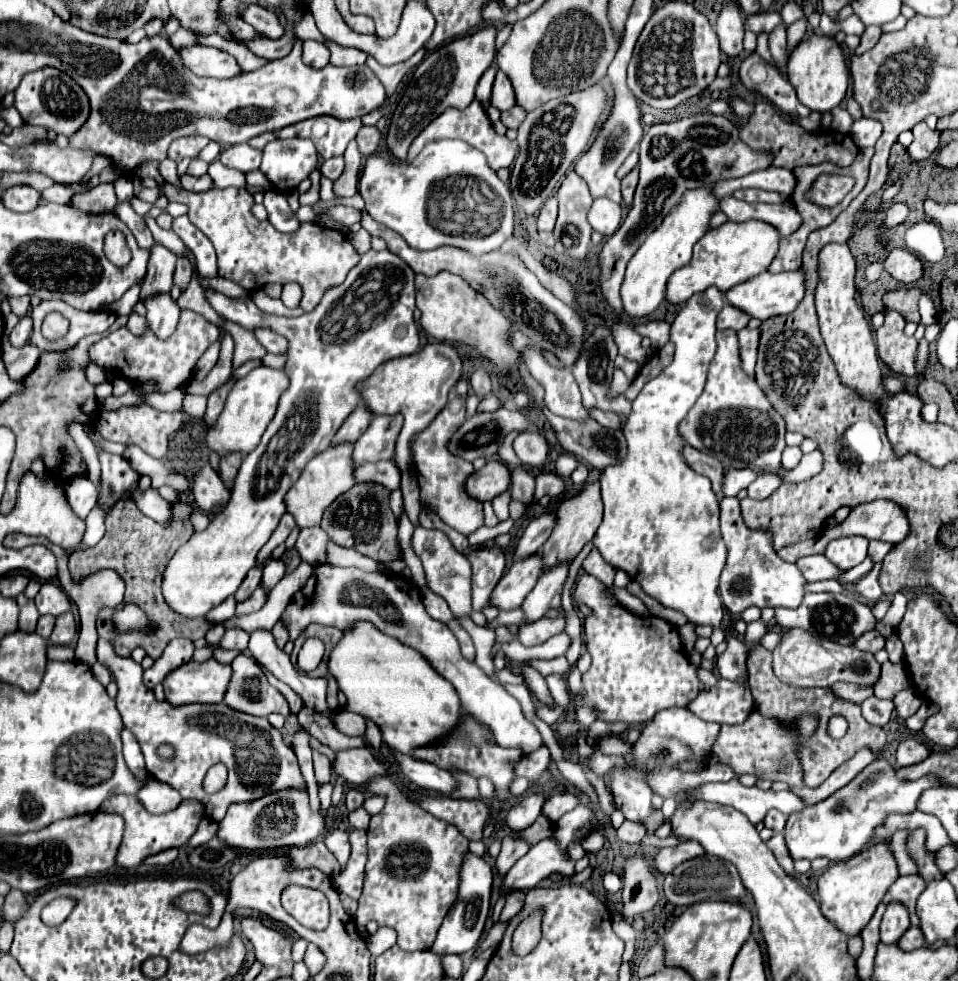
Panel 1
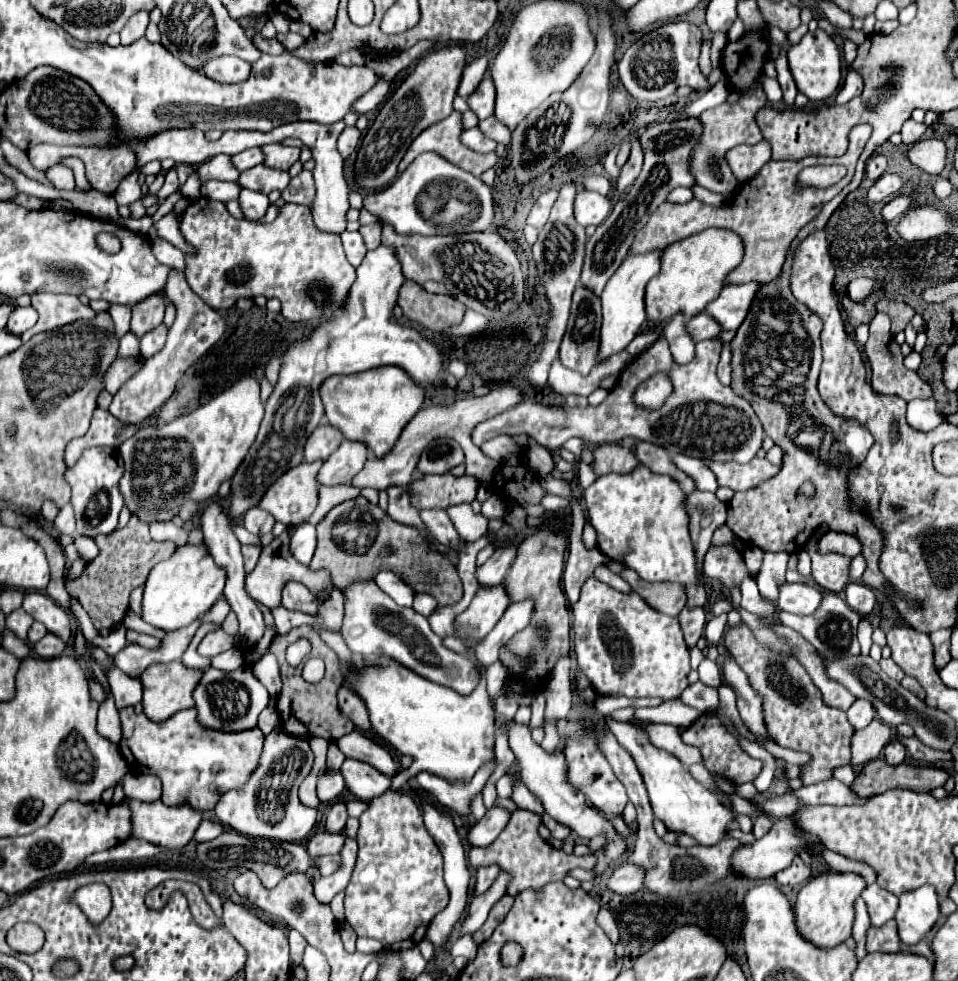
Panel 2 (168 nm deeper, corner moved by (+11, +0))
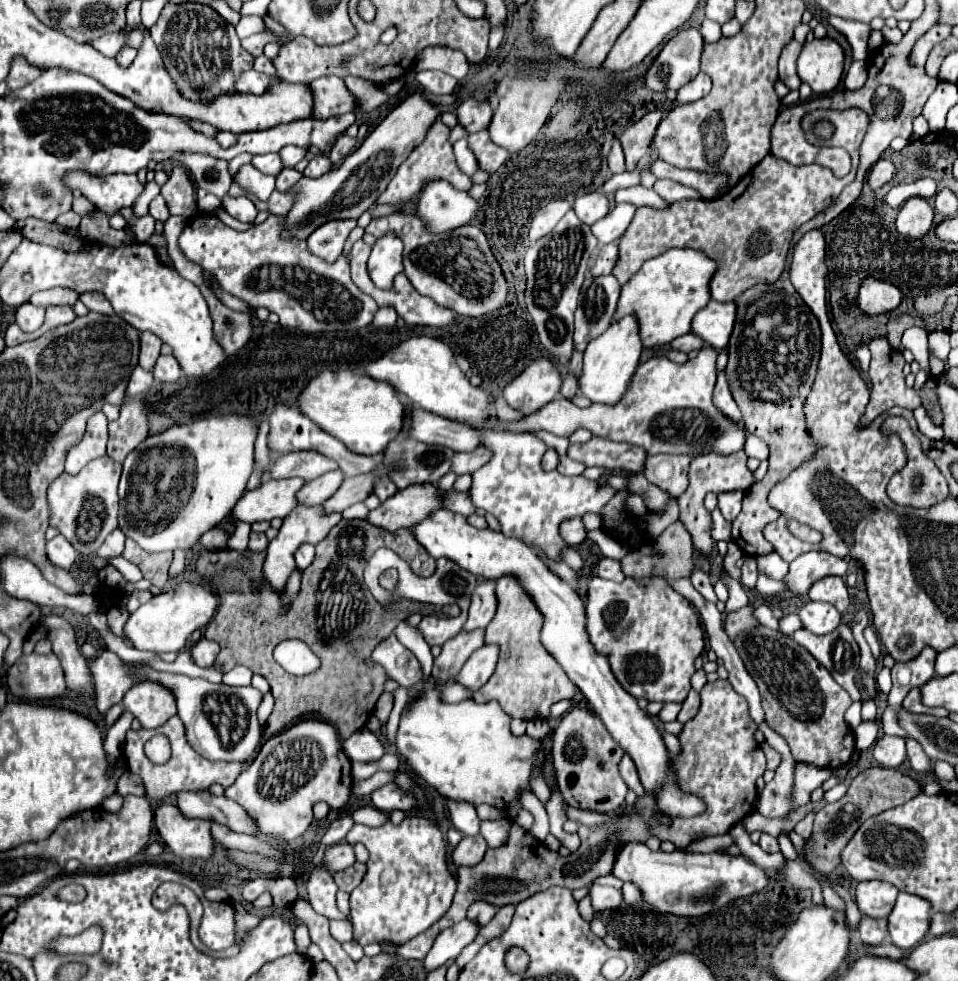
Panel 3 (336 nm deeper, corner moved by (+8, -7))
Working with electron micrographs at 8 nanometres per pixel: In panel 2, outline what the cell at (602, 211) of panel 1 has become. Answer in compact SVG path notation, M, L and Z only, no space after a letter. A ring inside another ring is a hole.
M582 190L576 194L574 214L582 226L590 226L590 224L598 226L610 214L610 200L598 192Z

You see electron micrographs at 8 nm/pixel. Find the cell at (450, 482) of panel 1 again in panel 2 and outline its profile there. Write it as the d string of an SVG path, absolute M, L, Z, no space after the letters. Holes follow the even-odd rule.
M470 504L448 508L448 516L464 540L478 540L488 530L488 518L476 516Z

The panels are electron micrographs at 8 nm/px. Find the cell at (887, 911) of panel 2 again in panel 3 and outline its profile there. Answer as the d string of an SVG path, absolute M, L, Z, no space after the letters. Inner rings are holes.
M865 881L857 885L855 893L855 903L861 913L867 917L889 917L893 911L893 905L897 901L897 889L893 885L885 885L883 881Z

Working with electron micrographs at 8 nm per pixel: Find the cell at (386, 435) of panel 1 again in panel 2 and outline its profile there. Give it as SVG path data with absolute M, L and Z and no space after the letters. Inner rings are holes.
M344 440L338 446L338 450L318 470L318 484L322 486L348 484L354 478L354 474L362 470L368 456L370 452L364 444Z

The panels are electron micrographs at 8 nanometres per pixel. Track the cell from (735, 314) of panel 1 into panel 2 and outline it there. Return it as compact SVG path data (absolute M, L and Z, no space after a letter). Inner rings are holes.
M706 312L694 316L692 320L688 320L686 324L686 332L694 338L694 342L700 340L708 340L708 338L716 338L720 334L720 326L718 322L714 322L710 316L706 316Z

